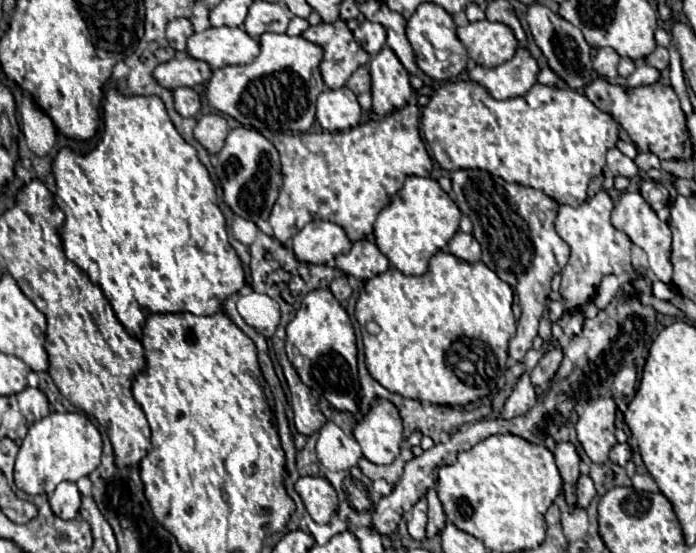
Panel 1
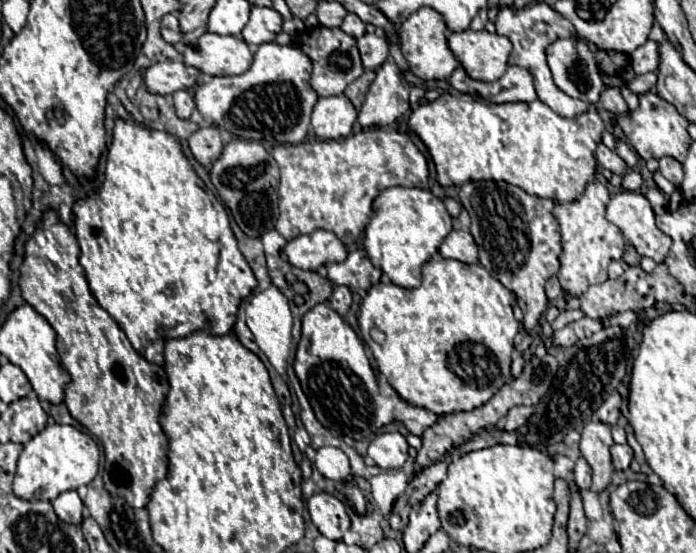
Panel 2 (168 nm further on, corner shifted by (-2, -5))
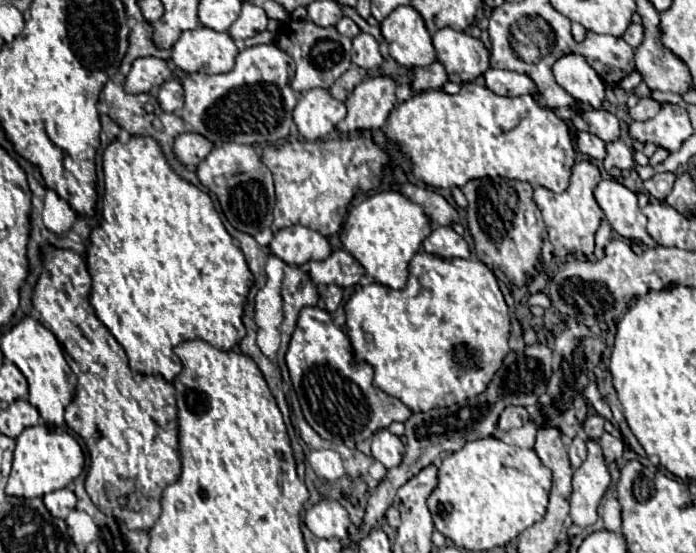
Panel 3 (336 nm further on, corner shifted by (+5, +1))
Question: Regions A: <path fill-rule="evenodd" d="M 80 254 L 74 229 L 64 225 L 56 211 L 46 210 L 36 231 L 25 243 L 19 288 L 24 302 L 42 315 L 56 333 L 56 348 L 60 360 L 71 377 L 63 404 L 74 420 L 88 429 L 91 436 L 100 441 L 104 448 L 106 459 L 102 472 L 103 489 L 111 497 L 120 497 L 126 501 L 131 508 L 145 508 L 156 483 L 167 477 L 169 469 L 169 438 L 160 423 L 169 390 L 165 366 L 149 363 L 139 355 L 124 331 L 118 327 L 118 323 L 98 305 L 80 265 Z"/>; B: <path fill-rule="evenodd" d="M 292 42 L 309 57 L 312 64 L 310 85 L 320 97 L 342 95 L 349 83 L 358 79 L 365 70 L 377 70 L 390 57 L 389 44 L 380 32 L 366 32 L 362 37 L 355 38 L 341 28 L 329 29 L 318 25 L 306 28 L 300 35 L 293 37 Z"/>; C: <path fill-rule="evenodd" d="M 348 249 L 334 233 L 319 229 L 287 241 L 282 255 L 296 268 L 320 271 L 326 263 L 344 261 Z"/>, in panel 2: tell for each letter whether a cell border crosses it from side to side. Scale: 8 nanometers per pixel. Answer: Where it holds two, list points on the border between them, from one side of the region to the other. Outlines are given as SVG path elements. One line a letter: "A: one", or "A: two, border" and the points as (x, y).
A: one
B: two, border (357, 38), (356, 46), (362, 66), (365, 69)
C: one

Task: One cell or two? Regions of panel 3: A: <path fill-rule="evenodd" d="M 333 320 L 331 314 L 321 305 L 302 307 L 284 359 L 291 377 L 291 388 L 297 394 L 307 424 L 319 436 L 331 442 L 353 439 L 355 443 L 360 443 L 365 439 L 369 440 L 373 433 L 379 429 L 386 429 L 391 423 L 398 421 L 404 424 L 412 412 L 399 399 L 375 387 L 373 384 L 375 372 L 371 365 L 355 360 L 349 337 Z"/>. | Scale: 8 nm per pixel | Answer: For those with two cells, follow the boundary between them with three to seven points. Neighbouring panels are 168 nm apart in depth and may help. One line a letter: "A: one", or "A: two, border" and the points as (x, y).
A: one

